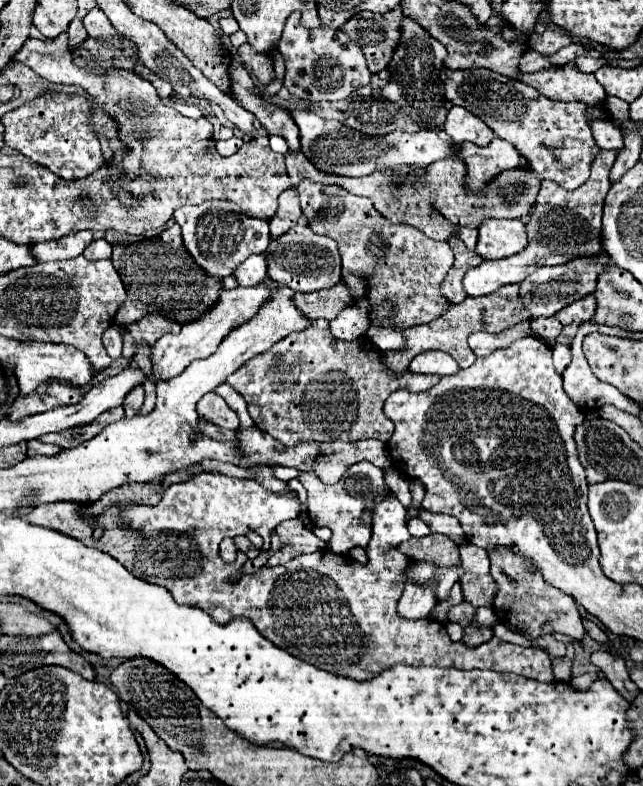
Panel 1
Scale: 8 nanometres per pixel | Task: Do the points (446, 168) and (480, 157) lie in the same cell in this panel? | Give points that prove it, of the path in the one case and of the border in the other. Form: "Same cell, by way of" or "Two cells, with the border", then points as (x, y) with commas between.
Two cells, with the border (453, 156), (457, 160), (464, 162), (464, 165), (466, 166), (466, 176), (464, 177), (464, 183), (466, 189), (468, 190)

